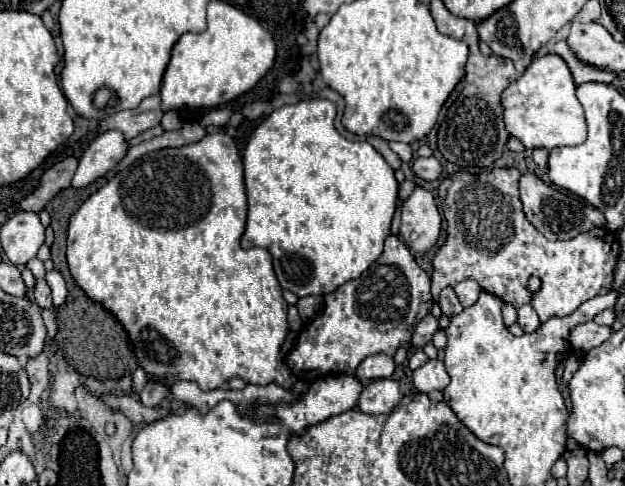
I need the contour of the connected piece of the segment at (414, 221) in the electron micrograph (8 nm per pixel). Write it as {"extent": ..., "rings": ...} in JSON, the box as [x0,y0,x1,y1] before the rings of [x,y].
{"extent":[400,186,442,252],"rings":[[[418,186],[402,206],[402,224],[400,236],[404,244],[416,252],[428,252],[436,246],[440,238],[442,216],[436,206],[434,194]]]}

